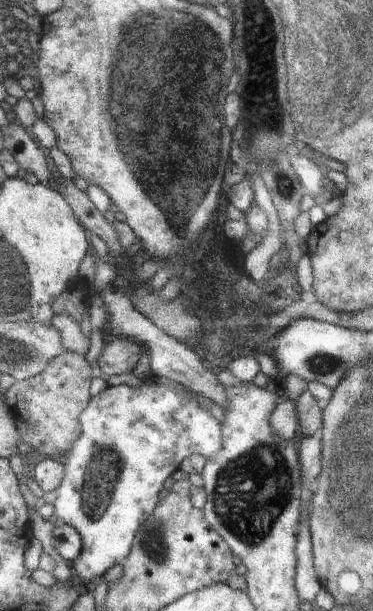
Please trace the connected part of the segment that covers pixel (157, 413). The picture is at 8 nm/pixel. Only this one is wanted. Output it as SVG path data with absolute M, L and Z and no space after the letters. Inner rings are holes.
M147 381L145 388L137 391L129 385L108 385L99 392L84 410L80 422L82 434L62 458L65 466L61 485L54 502L56 516L61 524L75 527L83 539L83 550L71 564L74 572L87 585L104 577L114 565L123 562L135 544L135 534L142 528L160 502L158 490L178 470L180 464L192 453L206 460L219 452L222 446L220 423L199 405L186 388L175 390L168 385L155 385Z

